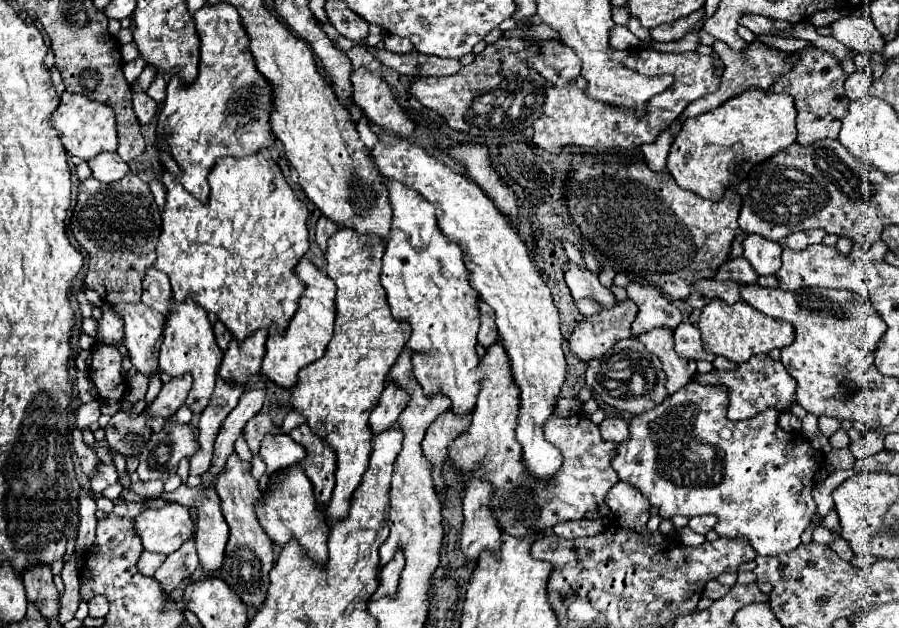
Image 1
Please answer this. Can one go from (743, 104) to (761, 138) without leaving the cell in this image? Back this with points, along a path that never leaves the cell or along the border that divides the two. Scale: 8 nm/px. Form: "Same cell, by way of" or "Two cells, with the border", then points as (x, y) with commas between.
Same cell, by way of (750, 120)

